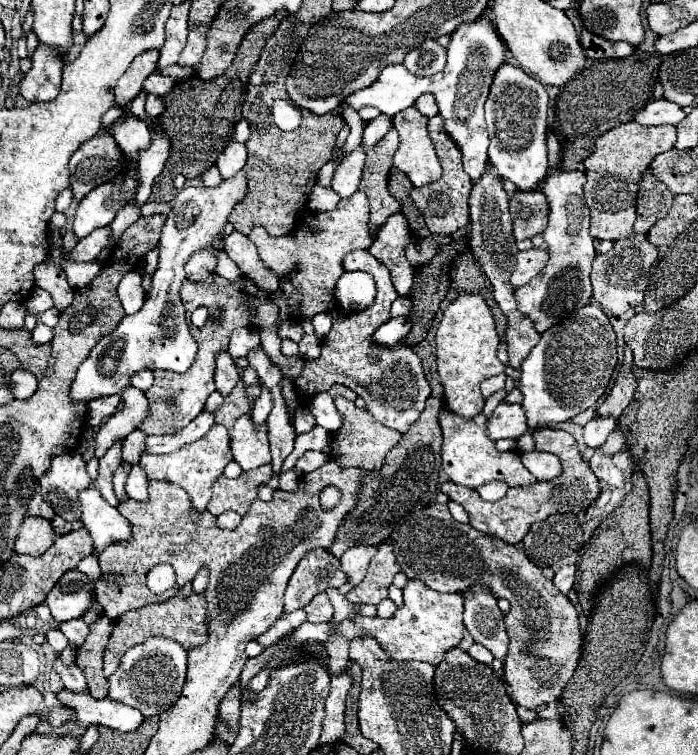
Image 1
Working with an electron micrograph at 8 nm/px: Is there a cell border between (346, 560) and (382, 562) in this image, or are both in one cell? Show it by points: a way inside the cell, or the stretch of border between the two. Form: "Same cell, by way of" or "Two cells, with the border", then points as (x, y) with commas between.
Two cells, with the border (352, 588), (357, 587), (365, 578), (371, 559), (375, 556), (378, 546)

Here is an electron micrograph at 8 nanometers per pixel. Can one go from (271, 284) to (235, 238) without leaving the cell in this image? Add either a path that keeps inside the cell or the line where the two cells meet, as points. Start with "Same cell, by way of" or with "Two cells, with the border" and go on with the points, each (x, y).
Same cell, by way of (250, 262)

